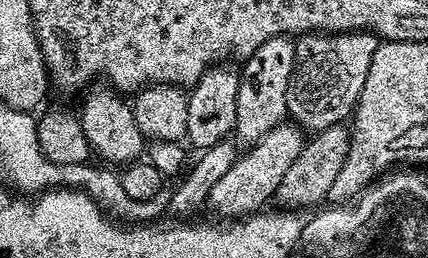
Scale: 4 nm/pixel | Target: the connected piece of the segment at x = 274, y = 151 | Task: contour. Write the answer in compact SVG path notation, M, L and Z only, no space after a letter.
M284 121L278 127L269 129L255 143L246 148L247 151L236 158L235 164L219 180L213 189L209 189L206 210L216 211L216 216L242 221L266 208L275 198L277 185L281 185L281 177L289 170L289 165L297 161L305 142L305 135L300 128Z

